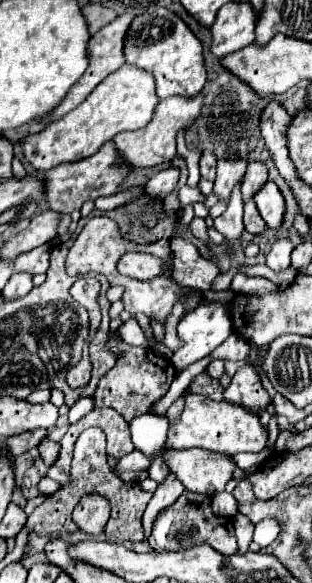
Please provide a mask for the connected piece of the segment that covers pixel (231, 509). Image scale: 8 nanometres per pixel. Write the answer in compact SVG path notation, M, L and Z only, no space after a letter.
M226 491L212 496L211 507L219 516L234 517L238 513L238 502L231 493Z

